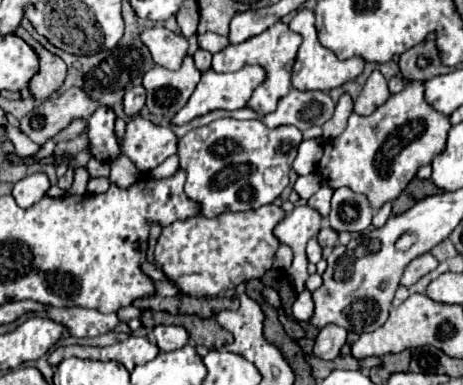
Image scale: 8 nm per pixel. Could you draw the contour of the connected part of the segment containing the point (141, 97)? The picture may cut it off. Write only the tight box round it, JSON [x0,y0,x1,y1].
[123,86,145,116]

